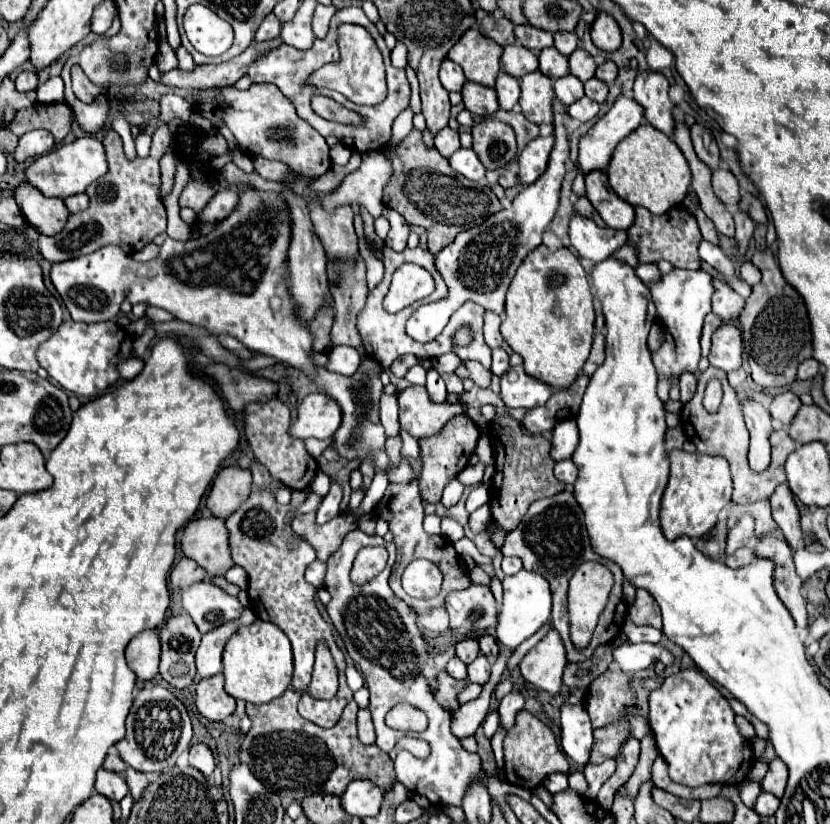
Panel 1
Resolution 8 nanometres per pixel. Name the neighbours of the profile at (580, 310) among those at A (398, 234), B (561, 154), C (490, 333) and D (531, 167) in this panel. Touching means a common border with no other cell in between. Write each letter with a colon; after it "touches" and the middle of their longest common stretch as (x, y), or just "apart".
A: apart
B: touches (515, 274)
C: touches (500, 327)
D: apart

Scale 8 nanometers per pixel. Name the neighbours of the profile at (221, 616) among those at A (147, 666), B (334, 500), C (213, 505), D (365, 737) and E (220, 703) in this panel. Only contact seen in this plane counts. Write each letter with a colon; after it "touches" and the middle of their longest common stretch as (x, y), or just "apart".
A: apart
B: apart
C: apart
D: apart
E: apart

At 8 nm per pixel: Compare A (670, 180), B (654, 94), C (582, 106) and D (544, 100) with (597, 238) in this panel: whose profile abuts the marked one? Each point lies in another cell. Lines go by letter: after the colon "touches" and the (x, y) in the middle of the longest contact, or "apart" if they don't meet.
A: apart
B: apart
C: apart
D: apart

